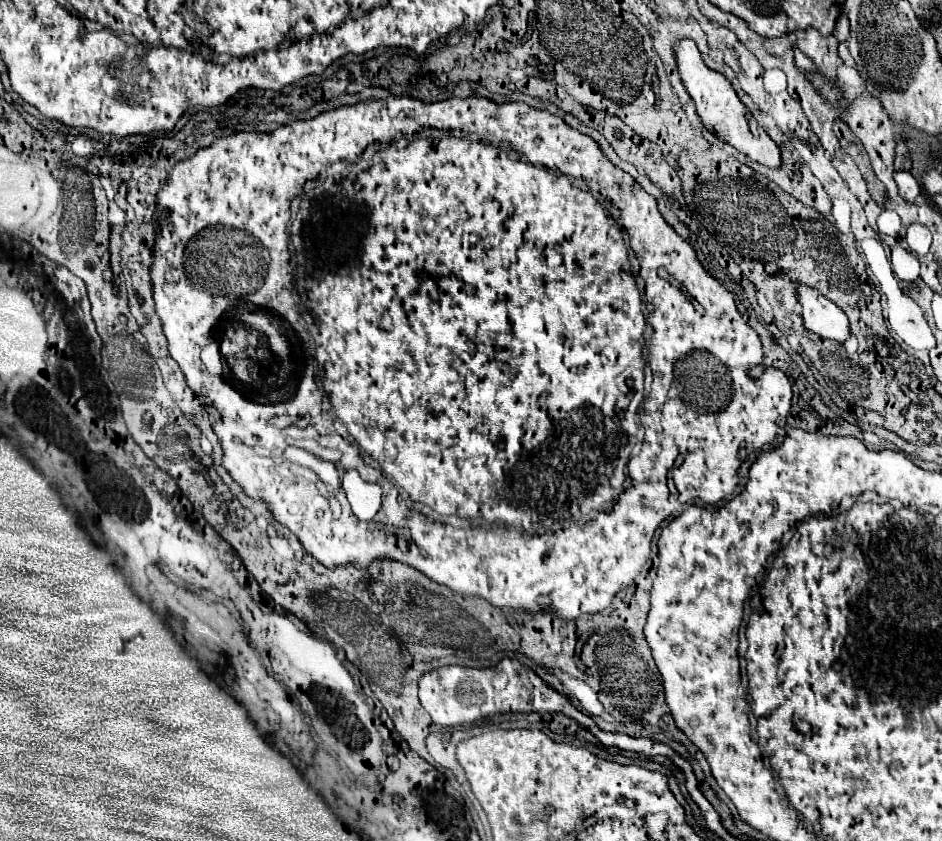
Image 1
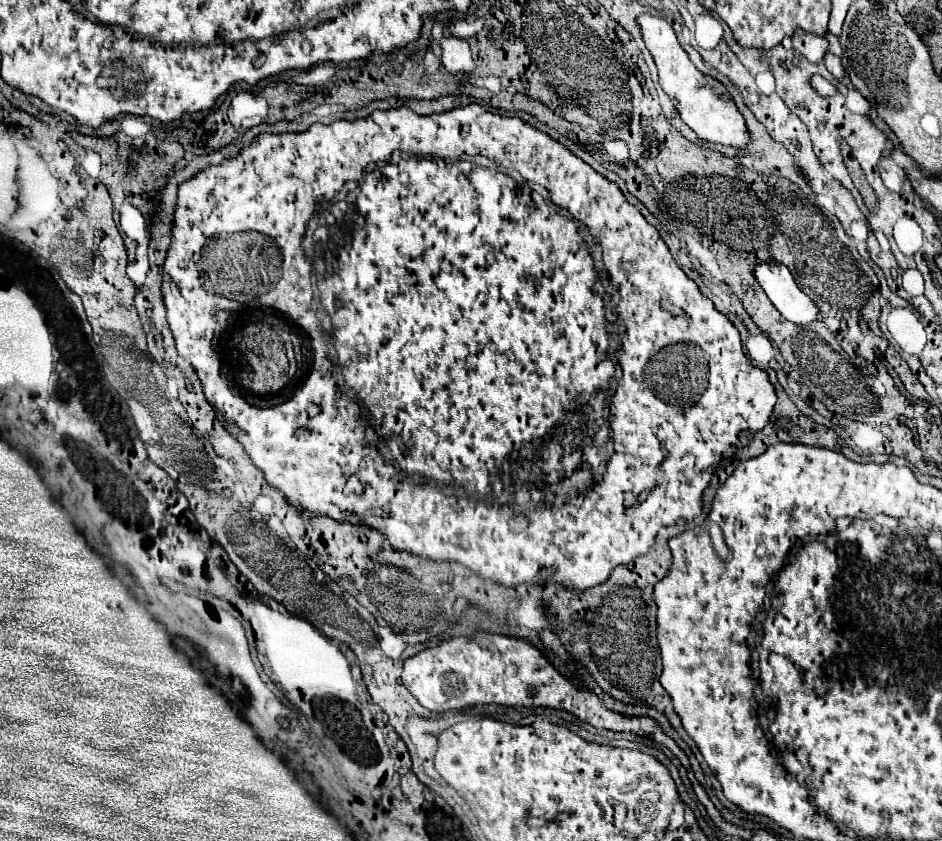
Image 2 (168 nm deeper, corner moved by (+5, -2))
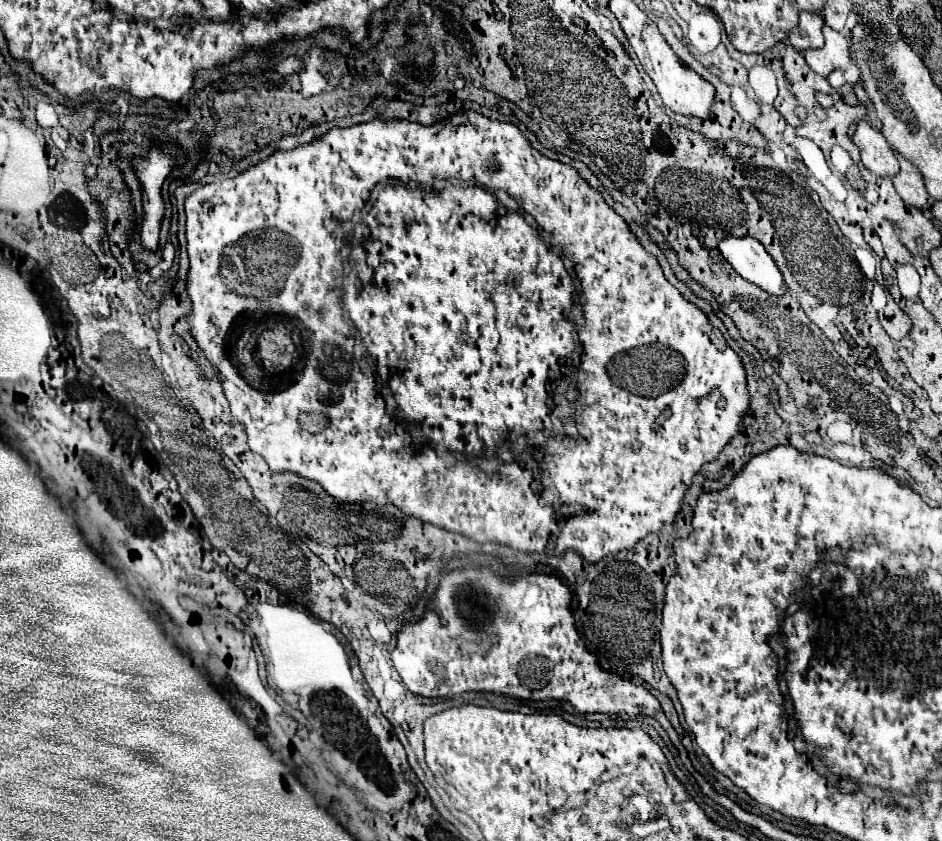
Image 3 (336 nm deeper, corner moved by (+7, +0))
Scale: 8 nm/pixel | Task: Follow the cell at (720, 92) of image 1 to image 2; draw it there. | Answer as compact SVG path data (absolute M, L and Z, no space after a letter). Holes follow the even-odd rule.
M637 15L635 17L639 29L641 29L641 37L657 65L657 73L659 73L659 85L661 89L669 95L669 99L673 101L673 105L679 111L679 117L701 137L713 143L721 143L721 145L731 145L731 147L741 147L749 141L749 133L745 127L745 119L741 117L737 105L733 103L731 95L727 93L727 89L723 87L723 83L703 75L687 57L687 53L681 49L677 35L673 31L673 27L661 19L661 17L653 17L653 15Z

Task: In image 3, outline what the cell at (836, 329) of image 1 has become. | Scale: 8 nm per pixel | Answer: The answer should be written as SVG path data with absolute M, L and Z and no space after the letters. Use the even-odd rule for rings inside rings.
M727 237L719 241L719 251L731 263L731 267L747 281L759 285L773 297L783 297L789 293L789 287L775 265L773 257L767 253L763 243L753 237Z

